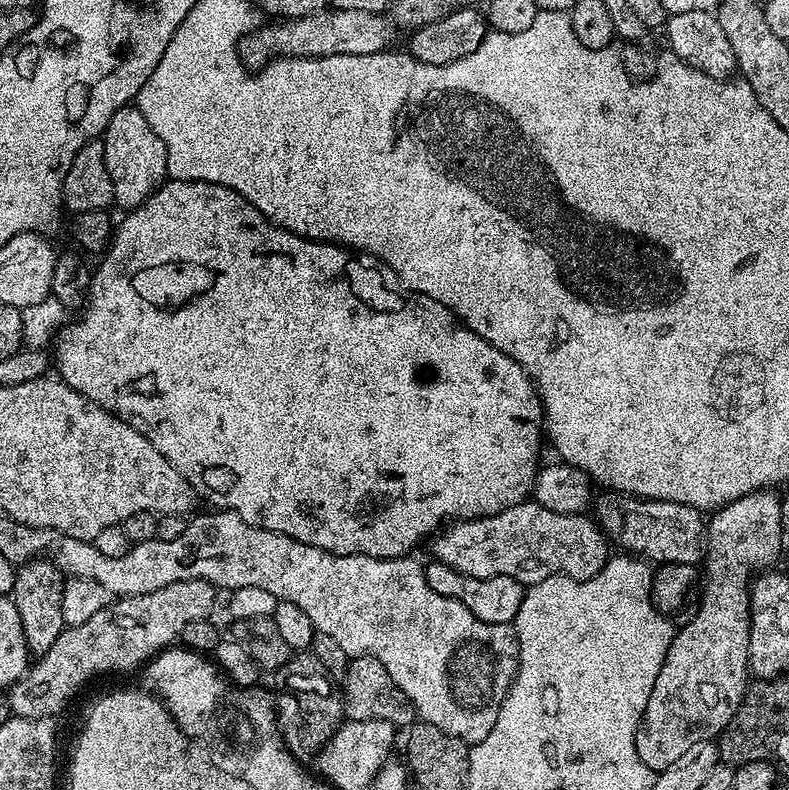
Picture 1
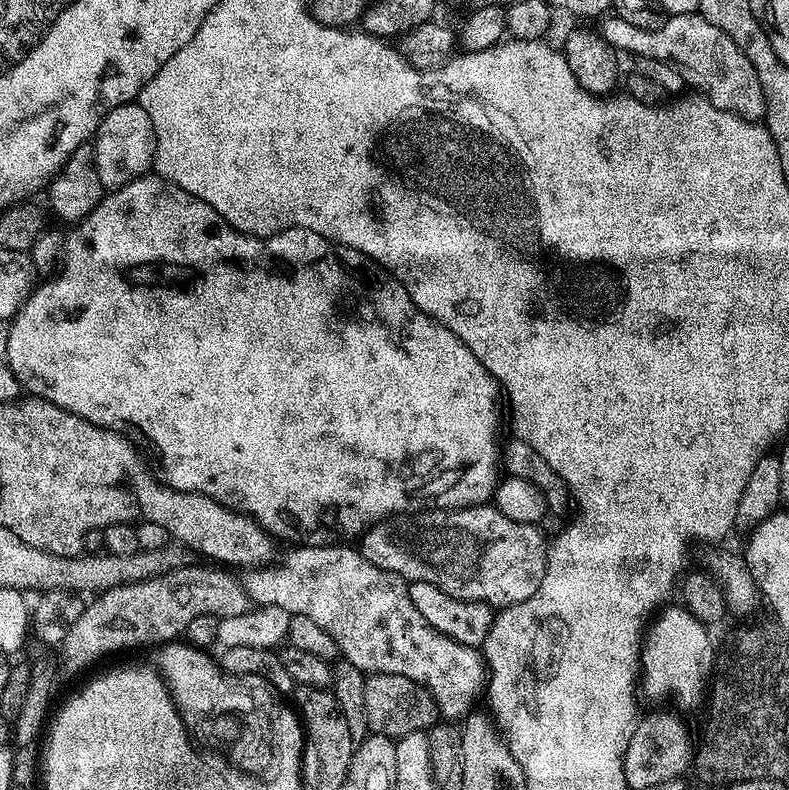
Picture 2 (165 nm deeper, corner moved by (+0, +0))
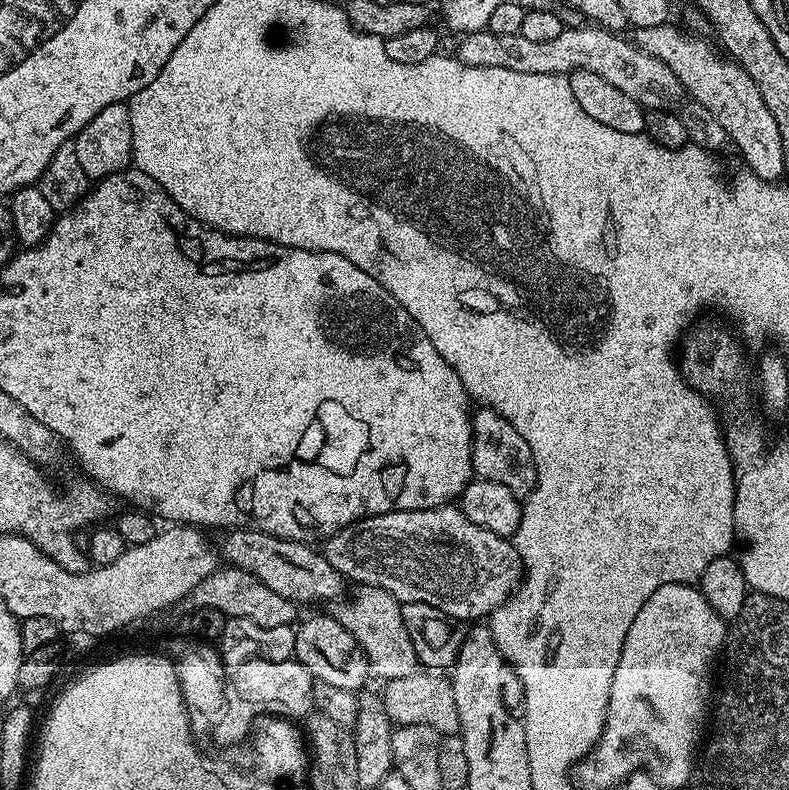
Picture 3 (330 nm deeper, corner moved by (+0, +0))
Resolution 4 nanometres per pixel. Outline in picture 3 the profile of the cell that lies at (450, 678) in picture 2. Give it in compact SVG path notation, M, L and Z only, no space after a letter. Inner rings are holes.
M374 584L353 587L352 601L349 604L337 603L334 615L346 630L354 636L358 646L368 659L368 671L373 677L381 676L381 681L387 682L394 678L411 676L417 671L418 661L414 644L406 630L406 622L402 622L402 605L386 590L377 588Z

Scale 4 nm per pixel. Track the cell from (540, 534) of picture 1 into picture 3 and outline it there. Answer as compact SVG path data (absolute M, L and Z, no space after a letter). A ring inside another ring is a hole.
M458 506L387 512L355 520L323 541L322 554L345 581L360 586L374 584L389 592L401 605L425 604L457 622L480 622L491 617L492 611L507 602L522 579L520 555L516 553L513 541L490 530L482 530L482 526L474 526Z

